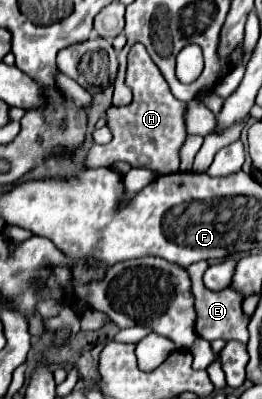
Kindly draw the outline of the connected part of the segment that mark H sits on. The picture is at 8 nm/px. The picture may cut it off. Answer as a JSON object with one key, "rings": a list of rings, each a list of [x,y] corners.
{"rings":[[[135,43],[127,55],[127,87],[133,91],[131,105],[109,107],[105,111],[107,127],[111,129],[113,141],[109,145],[93,145],[87,151],[85,167],[111,167],[117,161],[127,161],[131,167],[147,167],[159,175],[179,171],[179,149],[187,139],[185,113],[187,103],[181,103],[173,97],[163,79],[159,67],[147,55],[147,49],[141,43]]]}

